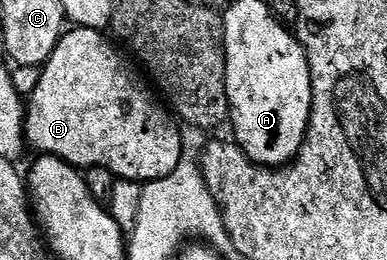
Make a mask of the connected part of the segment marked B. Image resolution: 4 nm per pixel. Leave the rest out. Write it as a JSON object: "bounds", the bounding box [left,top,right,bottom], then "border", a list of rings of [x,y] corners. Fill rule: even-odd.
{"bounds":[27,26,183,183],"border":[[[78,26],[70,29],[59,40],[59,44],[55,48],[55,52],[46,63],[42,82],[39,88],[35,89],[31,99],[27,104],[27,142],[30,147],[33,146],[38,151],[38,155],[54,154],[57,158],[71,166],[78,168],[88,168],[91,166],[108,166],[111,173],[117,175],[118,179],[127,181],[135,181],[139,183],[154,182],[160,178],[171,176],[171,172],[175,172],[175,168],[181,163],[183,157],[183,130],[179,125],[178,119],[171,113],[170,107],[155,93],[154,87],[143,77],[142,71],[138,69],[132,61],[128,62],[111,43],[105,39],[106,35],[100,30],[89,30],[87,27]]]}

